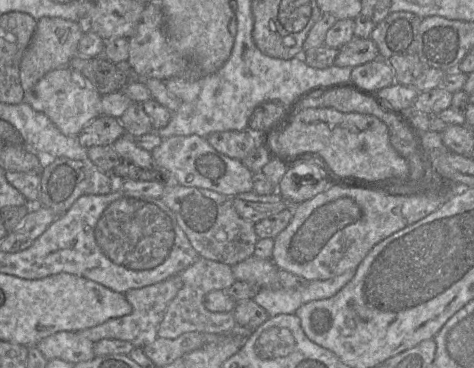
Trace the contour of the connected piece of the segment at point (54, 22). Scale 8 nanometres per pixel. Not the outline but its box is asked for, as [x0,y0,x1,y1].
[20,17,85,92]

